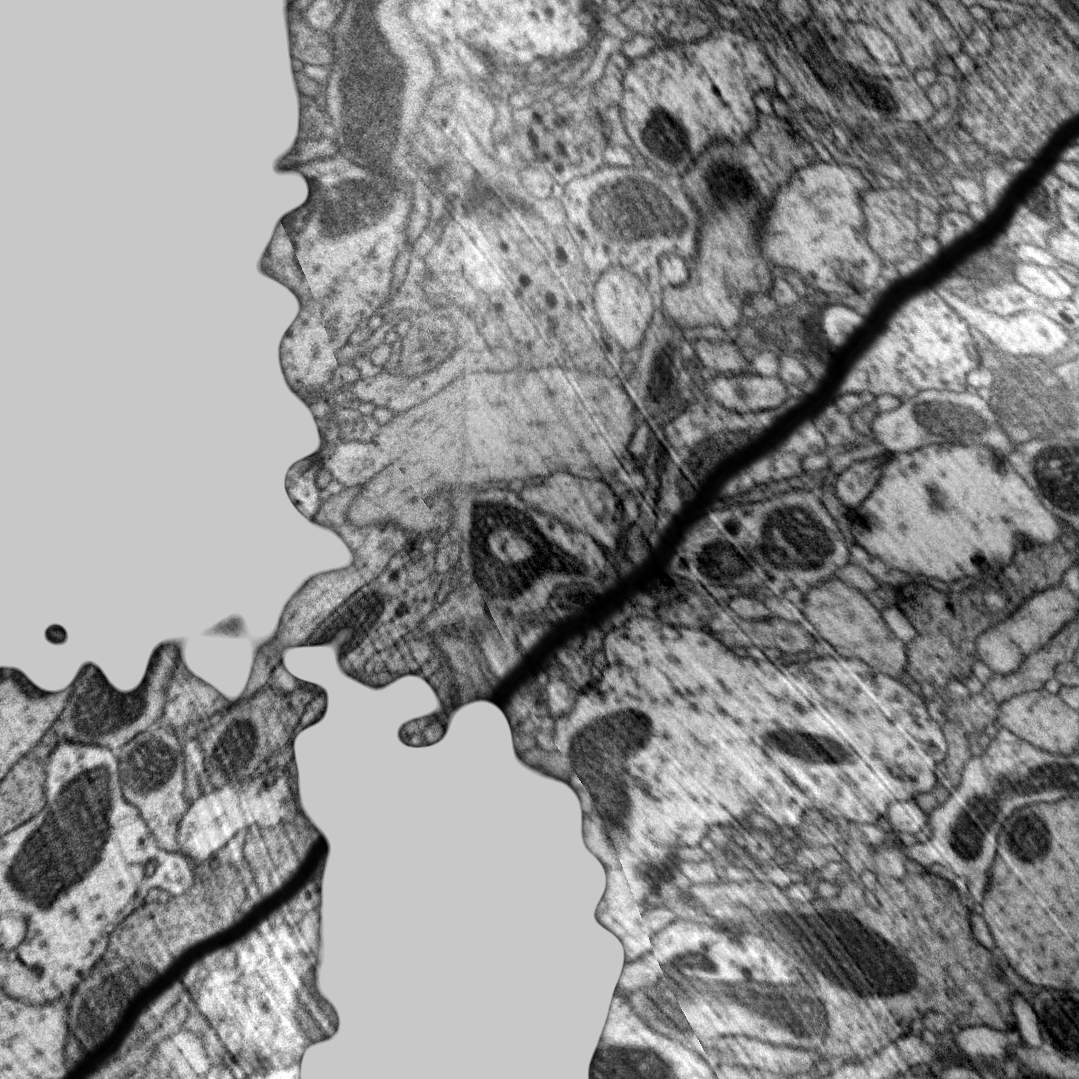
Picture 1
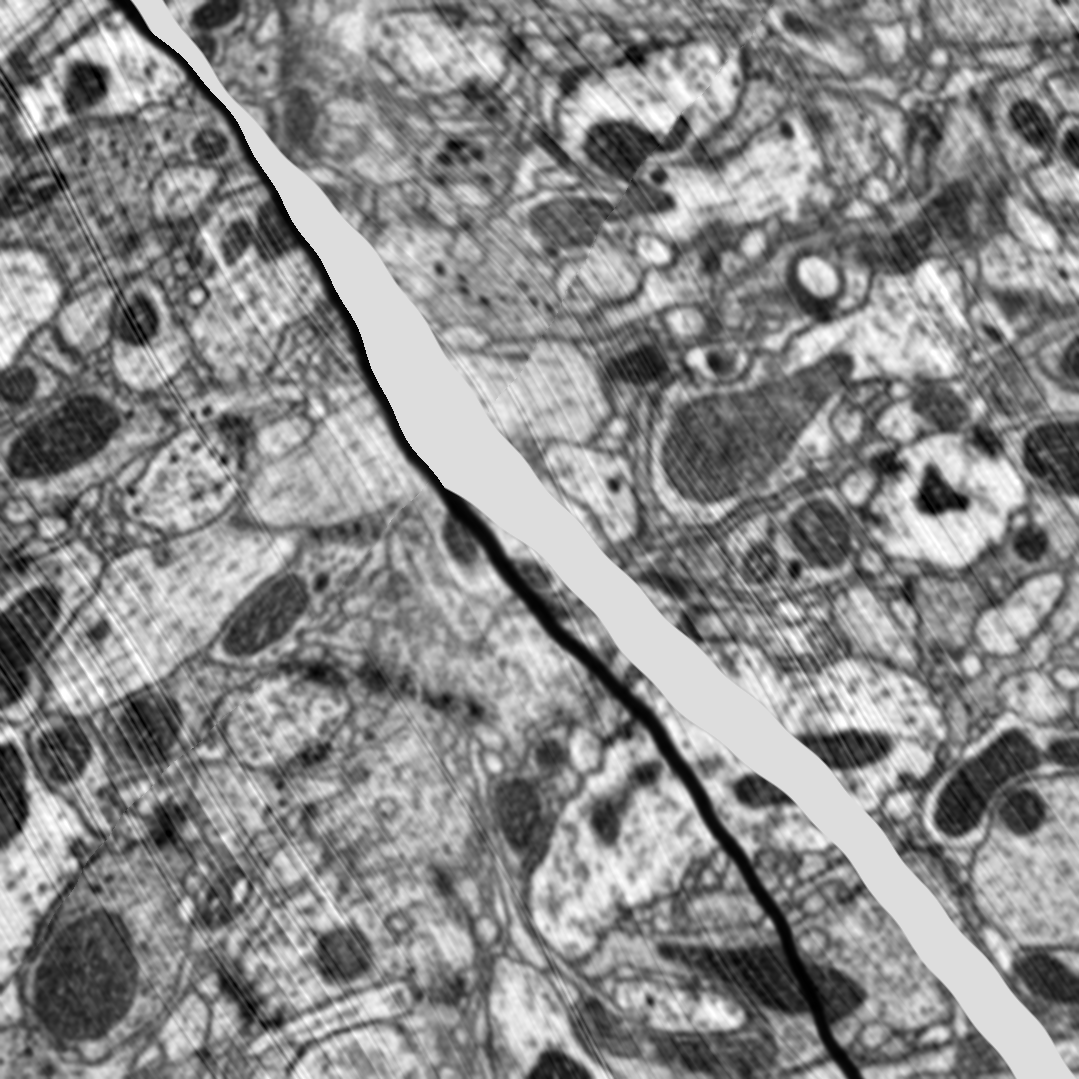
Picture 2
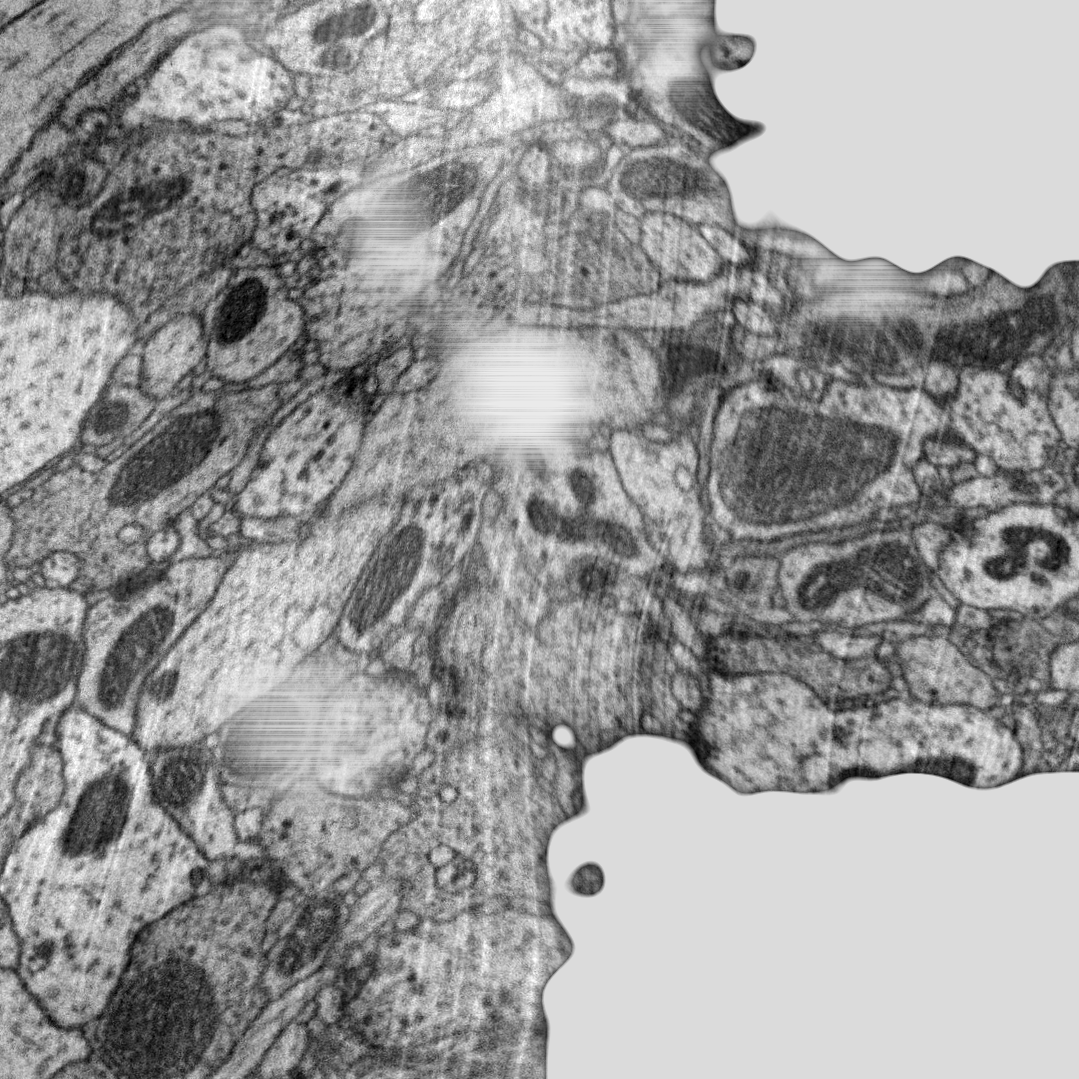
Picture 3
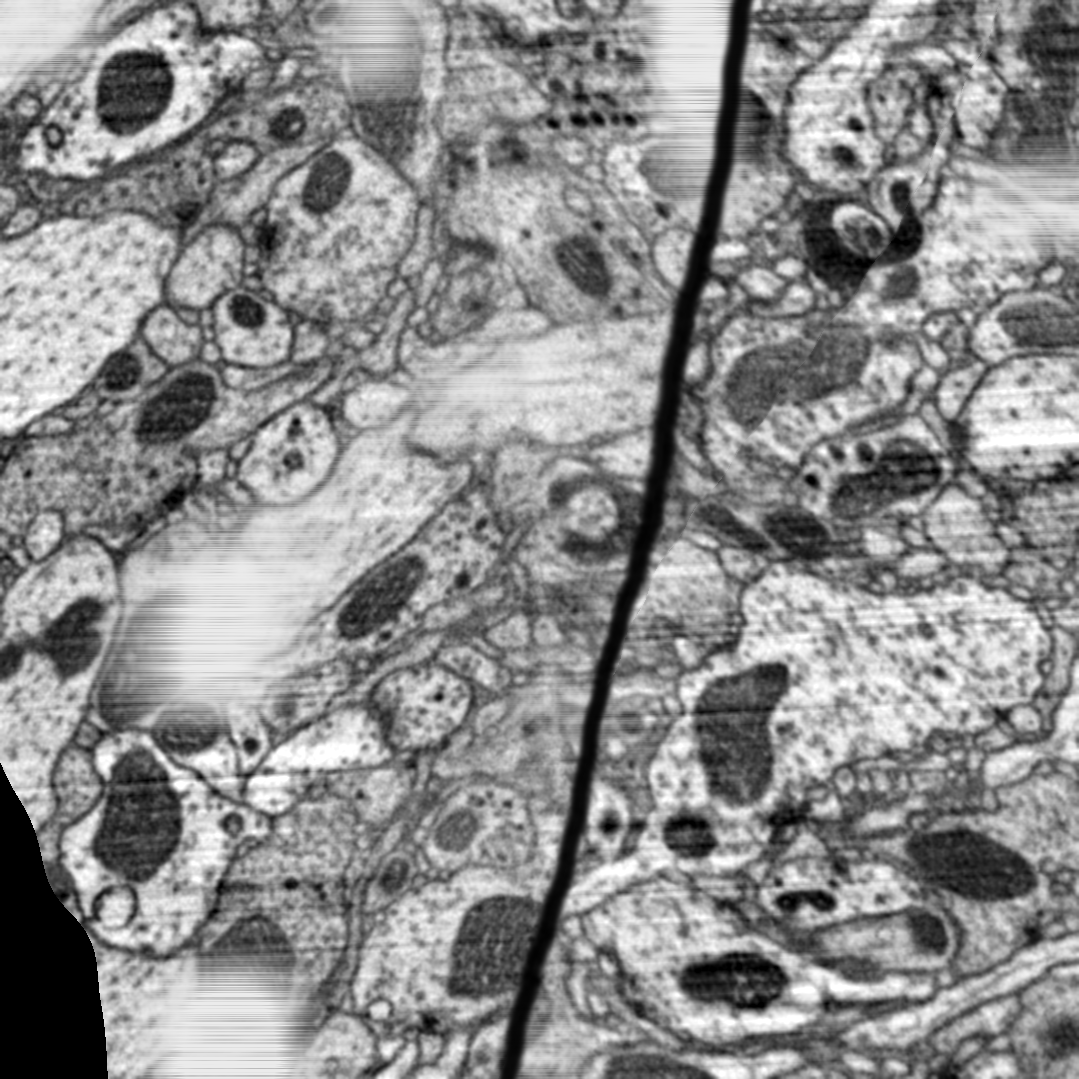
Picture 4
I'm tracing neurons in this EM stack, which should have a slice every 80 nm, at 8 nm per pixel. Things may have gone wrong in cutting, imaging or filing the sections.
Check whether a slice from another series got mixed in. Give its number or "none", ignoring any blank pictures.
none

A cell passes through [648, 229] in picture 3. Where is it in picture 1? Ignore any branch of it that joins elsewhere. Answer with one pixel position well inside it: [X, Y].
[625, 308]

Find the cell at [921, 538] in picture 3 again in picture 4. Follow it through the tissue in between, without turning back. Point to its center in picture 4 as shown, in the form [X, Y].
[957, 386]

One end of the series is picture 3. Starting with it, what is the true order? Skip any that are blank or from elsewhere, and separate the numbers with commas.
3, 2, 1, 4

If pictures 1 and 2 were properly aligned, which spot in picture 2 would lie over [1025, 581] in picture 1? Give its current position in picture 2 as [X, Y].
[1019, 565]

